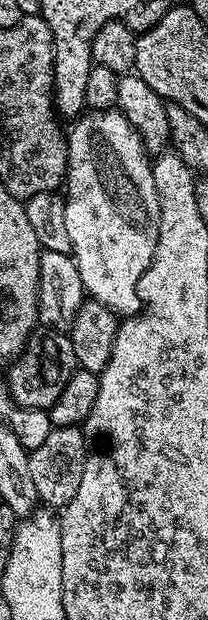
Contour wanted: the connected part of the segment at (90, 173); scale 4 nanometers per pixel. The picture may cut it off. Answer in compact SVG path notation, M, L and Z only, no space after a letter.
M119 109L88 110L81 113L71 126L66 134L68 172L66 189L62 194L66 231L72 245L70 253L76 262L78 276L82 278L85 295L91 301L110 308L117 316L131 316L141 309L138 287L158 248L160 205L158 188L154 188L150 155L130 120L126 120Z

